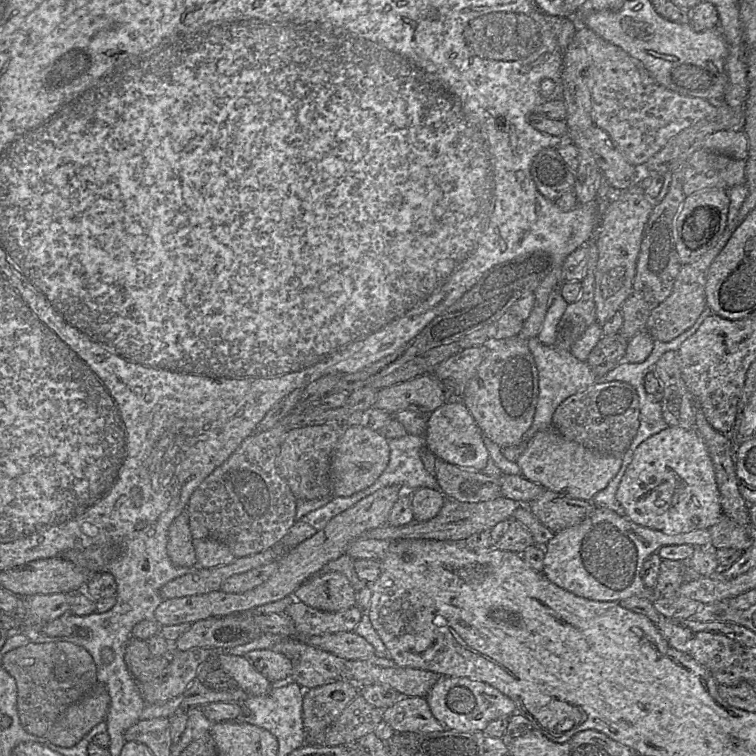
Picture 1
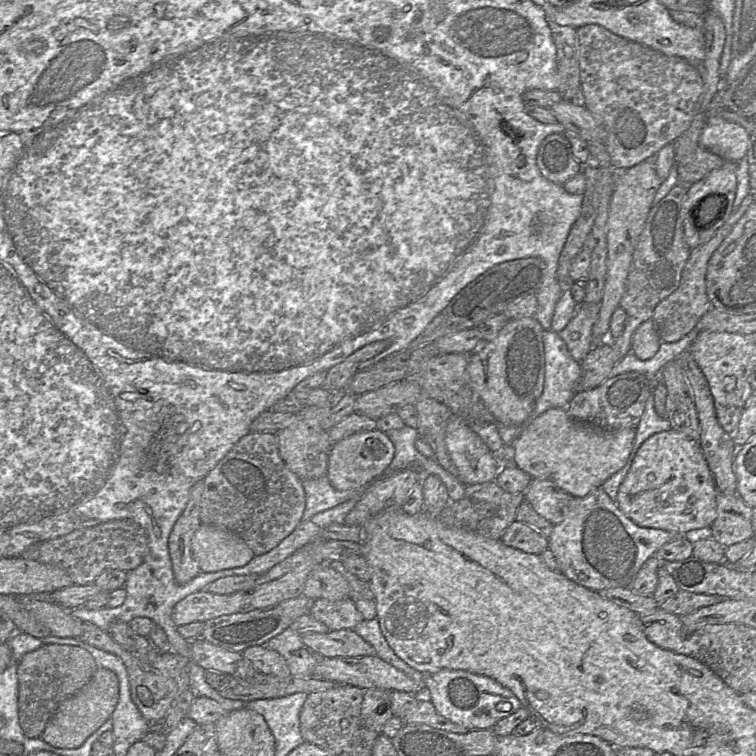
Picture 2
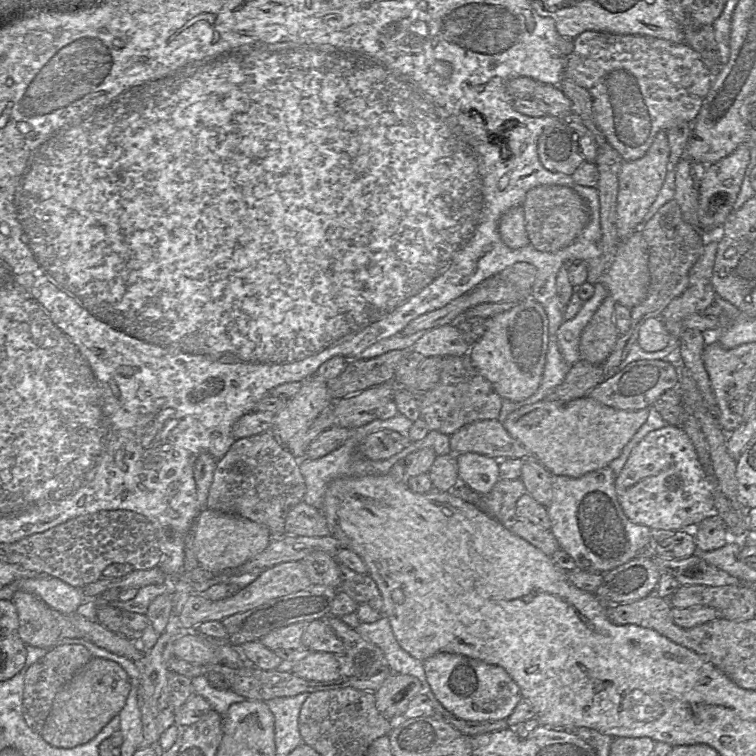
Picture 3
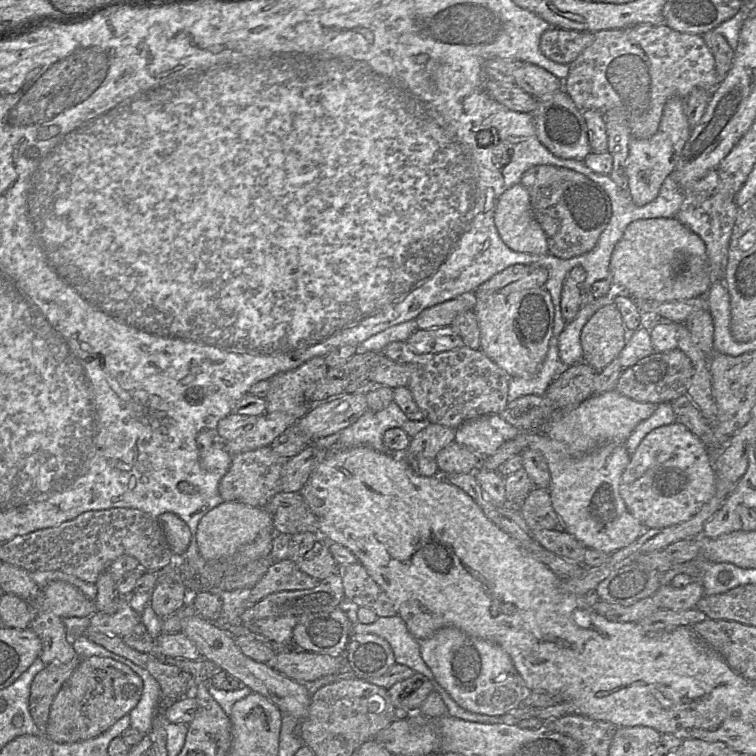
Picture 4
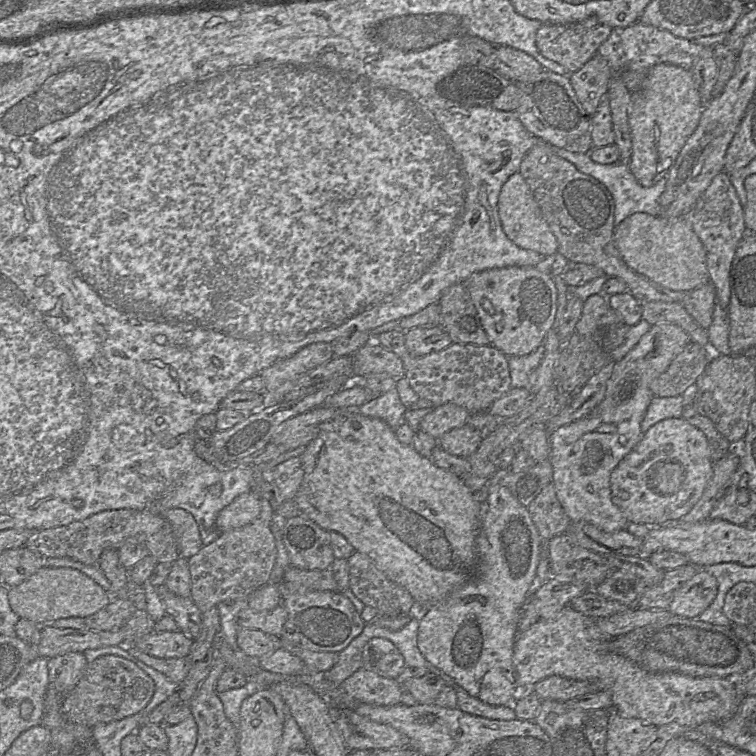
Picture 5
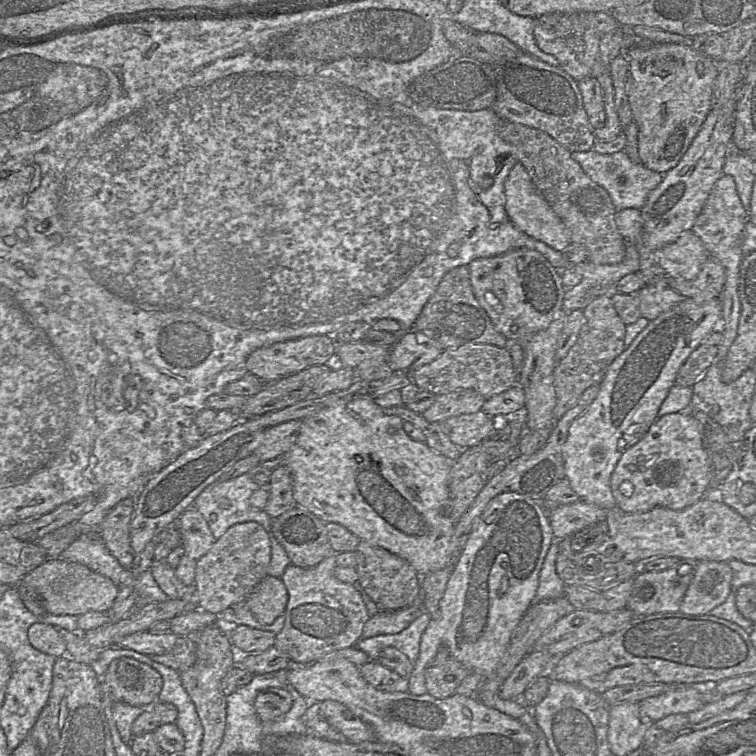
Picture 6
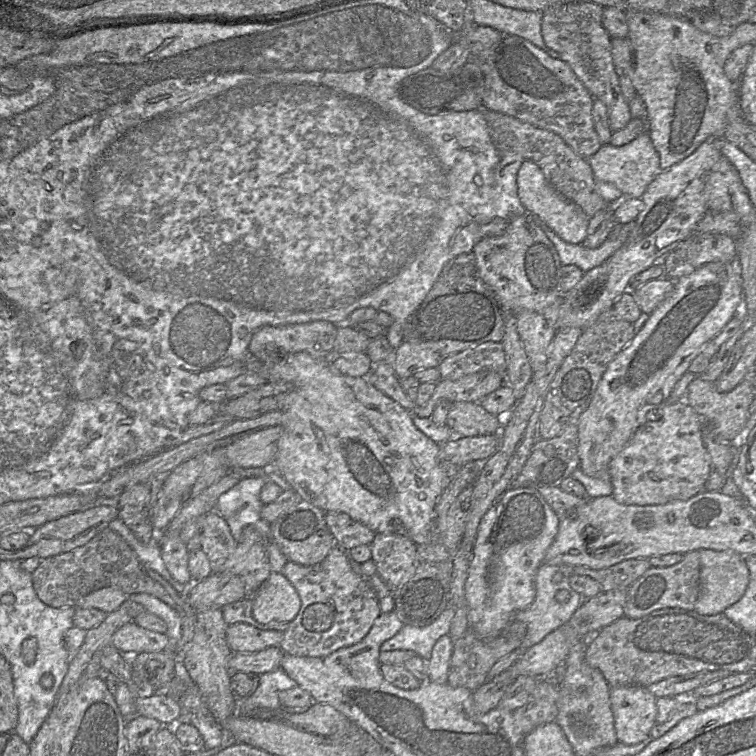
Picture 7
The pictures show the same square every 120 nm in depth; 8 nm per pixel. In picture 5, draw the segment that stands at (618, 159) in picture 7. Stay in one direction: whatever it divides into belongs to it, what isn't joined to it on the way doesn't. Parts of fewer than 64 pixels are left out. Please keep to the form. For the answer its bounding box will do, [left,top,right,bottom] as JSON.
[551,146,667,227]

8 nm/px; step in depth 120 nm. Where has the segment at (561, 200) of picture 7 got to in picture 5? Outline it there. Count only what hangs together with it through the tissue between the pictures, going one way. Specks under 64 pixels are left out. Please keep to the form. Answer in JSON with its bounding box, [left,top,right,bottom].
[498,172,557,257]

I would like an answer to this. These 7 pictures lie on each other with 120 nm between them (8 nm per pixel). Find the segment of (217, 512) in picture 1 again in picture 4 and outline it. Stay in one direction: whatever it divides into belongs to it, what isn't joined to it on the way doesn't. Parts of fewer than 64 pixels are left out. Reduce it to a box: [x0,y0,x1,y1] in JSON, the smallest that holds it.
[219,447,290,508]

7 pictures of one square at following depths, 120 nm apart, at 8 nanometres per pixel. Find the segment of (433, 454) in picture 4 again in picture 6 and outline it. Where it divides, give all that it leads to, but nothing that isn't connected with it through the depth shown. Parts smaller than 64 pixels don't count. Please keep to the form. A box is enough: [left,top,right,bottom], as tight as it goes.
[422,389,486,422]

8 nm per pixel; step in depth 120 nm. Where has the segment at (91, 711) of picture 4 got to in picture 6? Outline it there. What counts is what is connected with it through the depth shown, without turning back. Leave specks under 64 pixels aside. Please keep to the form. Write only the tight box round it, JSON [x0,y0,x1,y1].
[100,658,163,708]

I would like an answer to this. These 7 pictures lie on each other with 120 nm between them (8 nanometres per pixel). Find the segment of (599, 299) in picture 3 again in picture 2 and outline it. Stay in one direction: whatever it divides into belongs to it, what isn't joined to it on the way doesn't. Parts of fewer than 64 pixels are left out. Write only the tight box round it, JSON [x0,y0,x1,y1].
[558,303,600,362]

